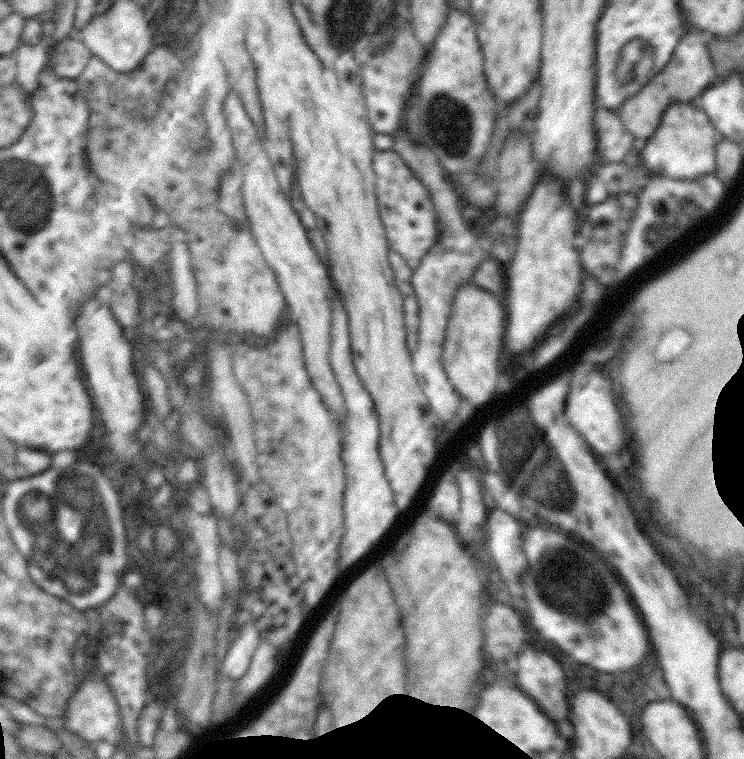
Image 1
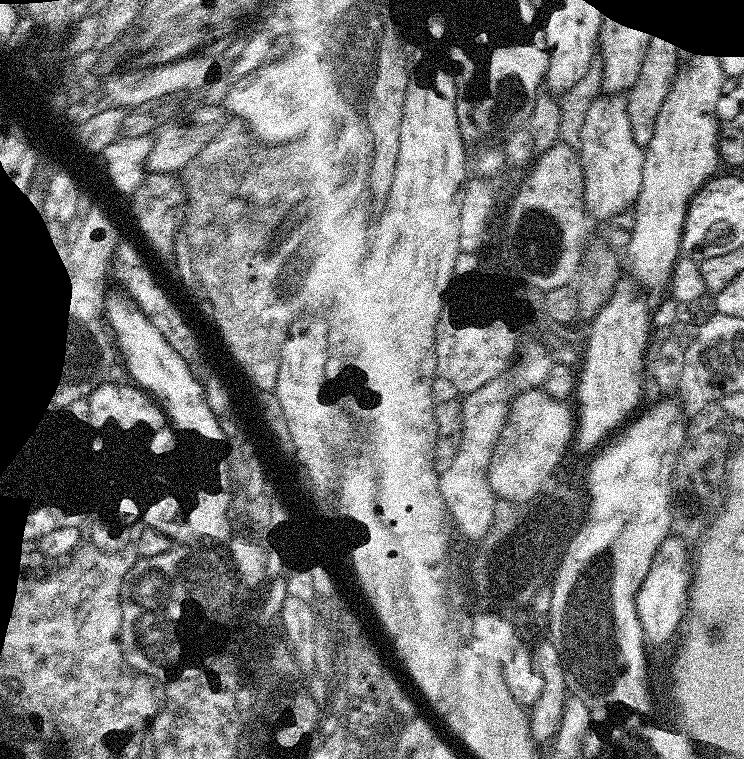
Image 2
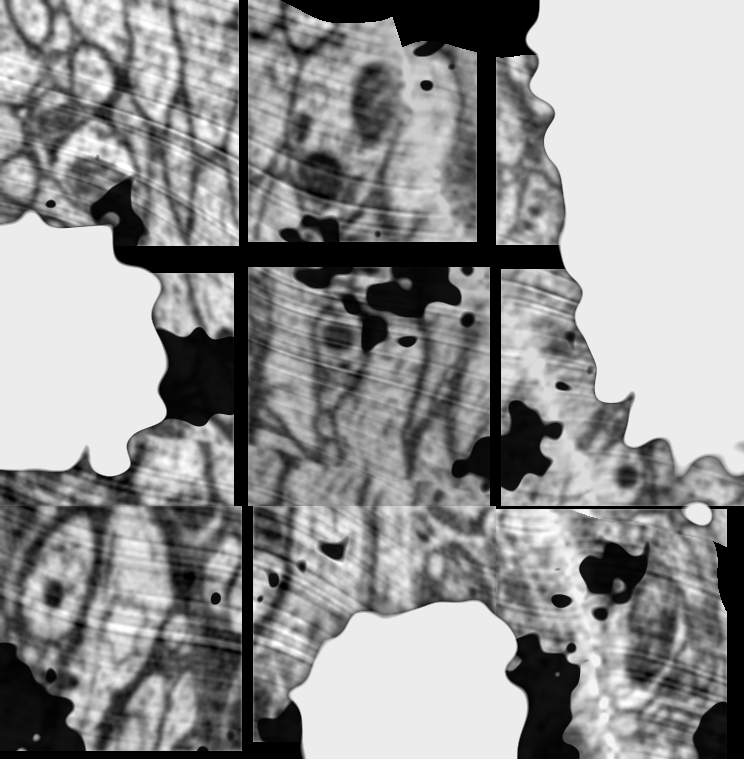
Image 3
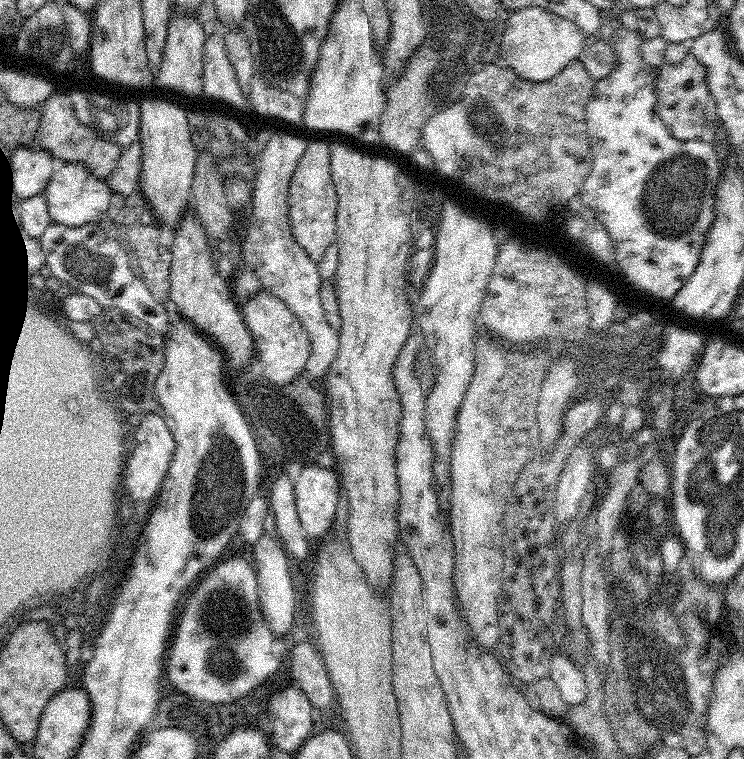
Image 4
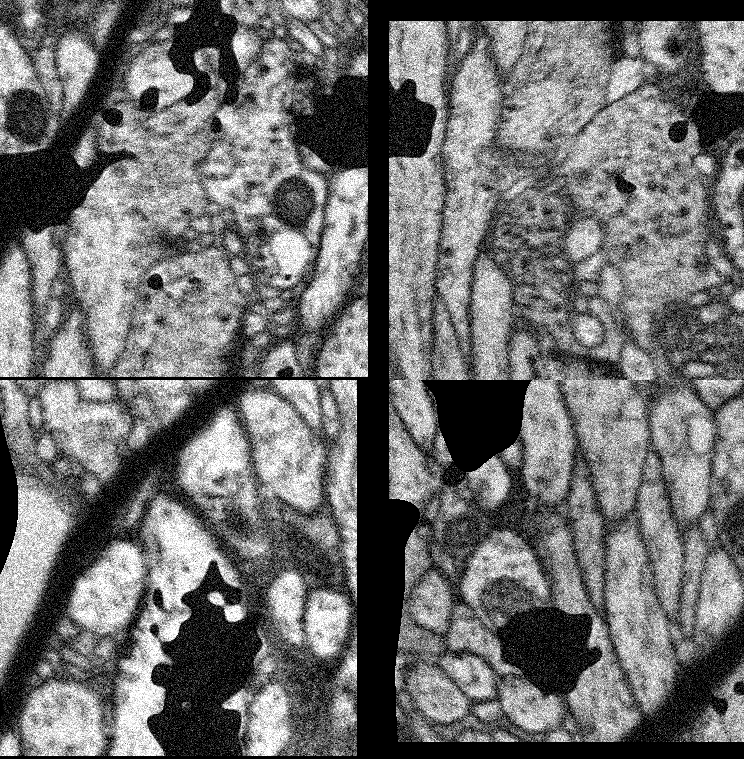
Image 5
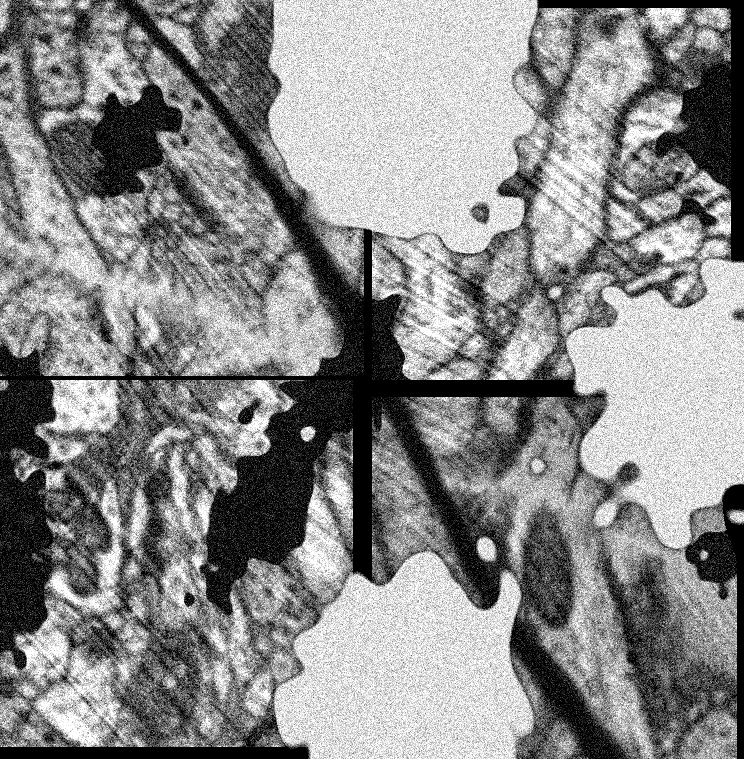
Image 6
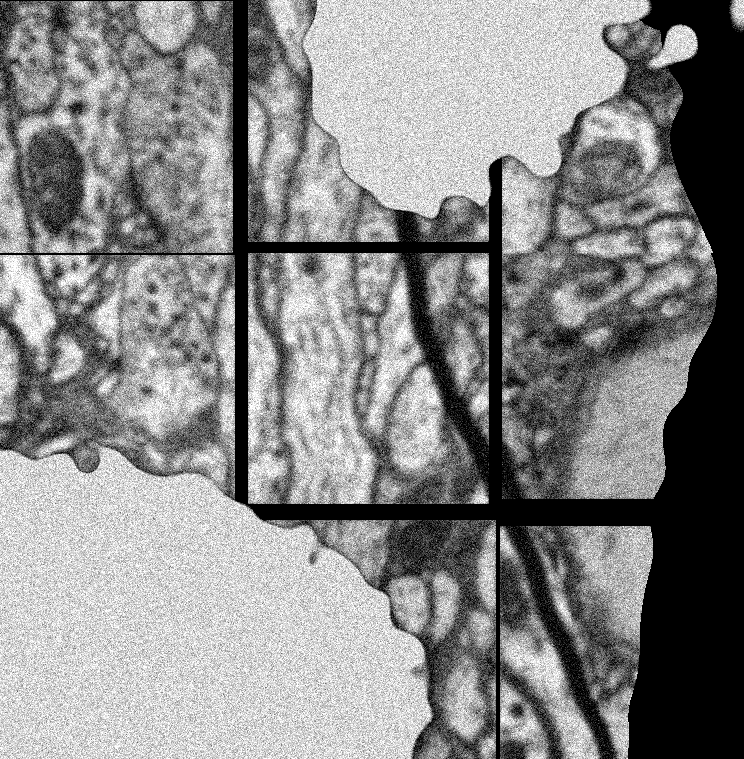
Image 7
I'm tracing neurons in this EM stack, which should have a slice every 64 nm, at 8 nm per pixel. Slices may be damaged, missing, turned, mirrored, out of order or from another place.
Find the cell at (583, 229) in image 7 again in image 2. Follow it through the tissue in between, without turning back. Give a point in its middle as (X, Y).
(688, 285)

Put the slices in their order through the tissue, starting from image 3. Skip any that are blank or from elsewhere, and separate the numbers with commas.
3, 5, 7, 6, 4, 1, 2

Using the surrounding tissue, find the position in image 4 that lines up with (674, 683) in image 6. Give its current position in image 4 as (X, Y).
(86, 590)

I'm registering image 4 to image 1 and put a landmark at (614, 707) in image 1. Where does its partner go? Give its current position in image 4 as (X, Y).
(224, 735)

